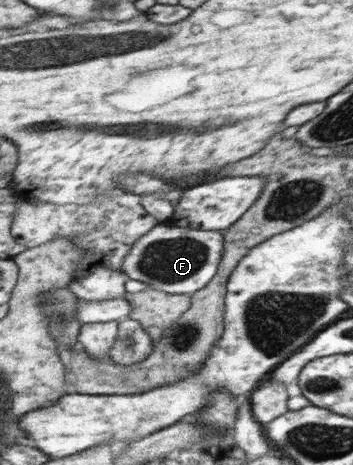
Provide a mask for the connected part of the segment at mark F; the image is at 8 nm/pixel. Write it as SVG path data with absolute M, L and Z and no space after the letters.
M158 224L134 242L124 257L121 270L128 280L144 282L152 290L190 295L200 291L217 275L224 252L223 231Z

